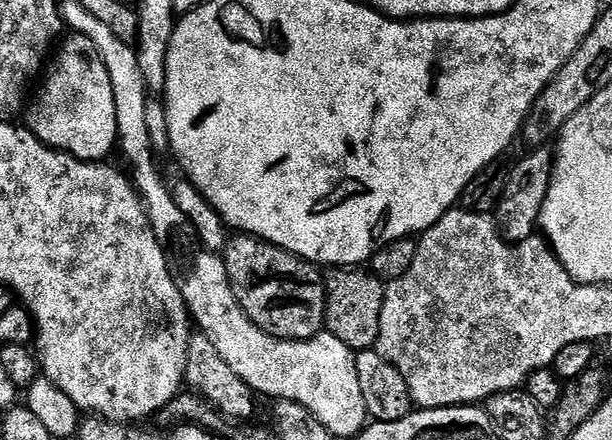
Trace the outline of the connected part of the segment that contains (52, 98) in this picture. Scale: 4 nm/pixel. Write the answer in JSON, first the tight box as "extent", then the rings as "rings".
{"extent":[25,35,119,161],"rings":[[[69,35],[58,44],[50,60],[49,70],[46,72],[47,80],[45,75],[38,84],[39,92],[37,87],[26,108],[25,126],[47,147],[52,147],[55,151],[64,151],[67,155],[73,155],[78,159],[103,161],[108,158],[107,154],[111,150],[113,152],[116,150],[119,142],[117,101],[113,95],[113,81],[109,79],[109,69],[104,65],[103,55],[95,48],[94,41],[87,35]]]}

